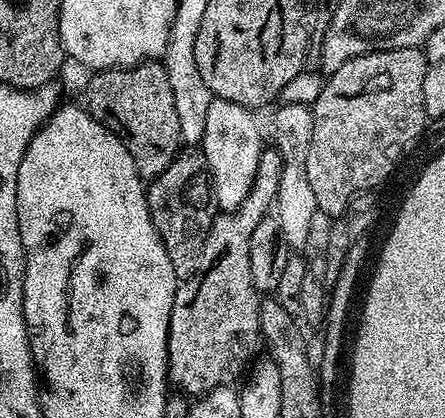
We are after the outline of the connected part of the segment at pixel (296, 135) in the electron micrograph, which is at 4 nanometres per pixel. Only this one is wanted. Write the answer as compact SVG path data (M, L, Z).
M302 103L281 104L279 108L280 110L272 117L271 144L279 151L284 166L282 179L278 183L274 216L280 224L280 236L285 246L292 247L307 243L312 220L318 217L314 191L310 188L310 179L306 179L306 155L312 134L312 111L309 106Z

